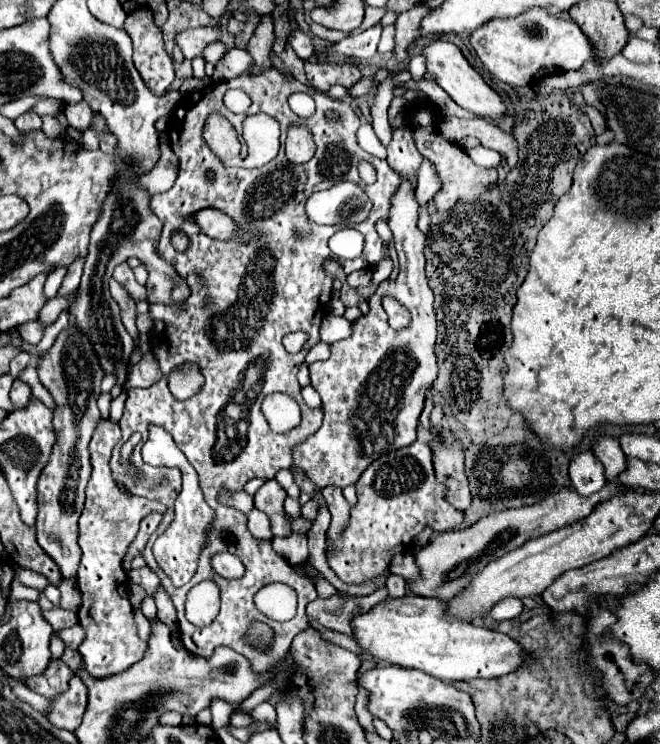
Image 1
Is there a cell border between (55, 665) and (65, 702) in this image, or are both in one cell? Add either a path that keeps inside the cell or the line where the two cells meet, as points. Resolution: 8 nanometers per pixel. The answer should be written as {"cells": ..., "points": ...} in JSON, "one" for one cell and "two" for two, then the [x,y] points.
{"cells":"two","points":[[21,680],[34,693],[43,695],[48,699],[53,699],[68,689],[70,679],[75,676]]}

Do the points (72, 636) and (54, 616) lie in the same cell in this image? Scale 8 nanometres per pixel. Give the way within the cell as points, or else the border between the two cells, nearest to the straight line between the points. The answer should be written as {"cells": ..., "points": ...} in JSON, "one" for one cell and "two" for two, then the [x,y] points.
{"cells":"two","points":[[55,632],[62,631],[62,629],[67,629],[68,627],[73,627],[74,625],[77,625],[79,623]]}

